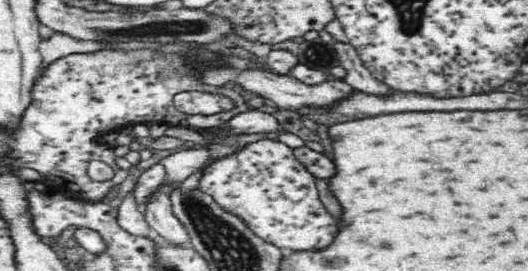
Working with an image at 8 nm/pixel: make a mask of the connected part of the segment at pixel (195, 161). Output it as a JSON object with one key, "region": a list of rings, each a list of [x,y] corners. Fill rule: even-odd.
{"region":[[[185,149],[159,160],[165,168],[167,183],[181,183],[209,159],[207,149]]]}

